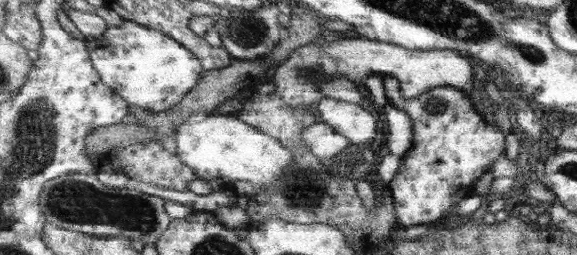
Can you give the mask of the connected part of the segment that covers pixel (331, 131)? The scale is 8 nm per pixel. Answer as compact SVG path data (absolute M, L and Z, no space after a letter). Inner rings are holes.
M319 122L303 129L302 138L305 139L310 151L326 162L329 162L335 155L339 155L351 143L348 137L337 133L334 127L325 122Z

